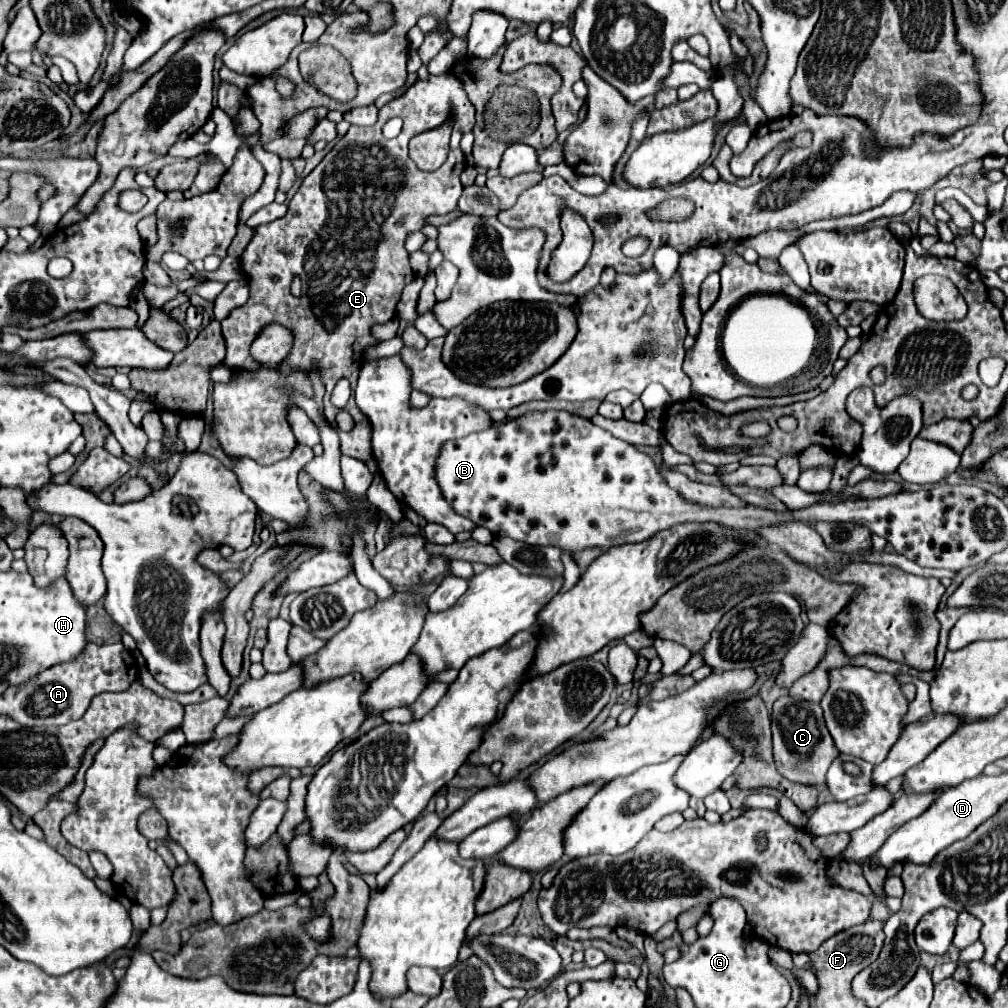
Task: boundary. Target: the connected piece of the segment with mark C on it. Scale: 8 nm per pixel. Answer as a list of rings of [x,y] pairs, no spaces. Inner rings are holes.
[[[780,696],[772,706],[772,742],[778,772],[800,784],[824,786],[824,774],[832,760],[840,754],[826,730],[820,704],[796,700],[792,696]]]

